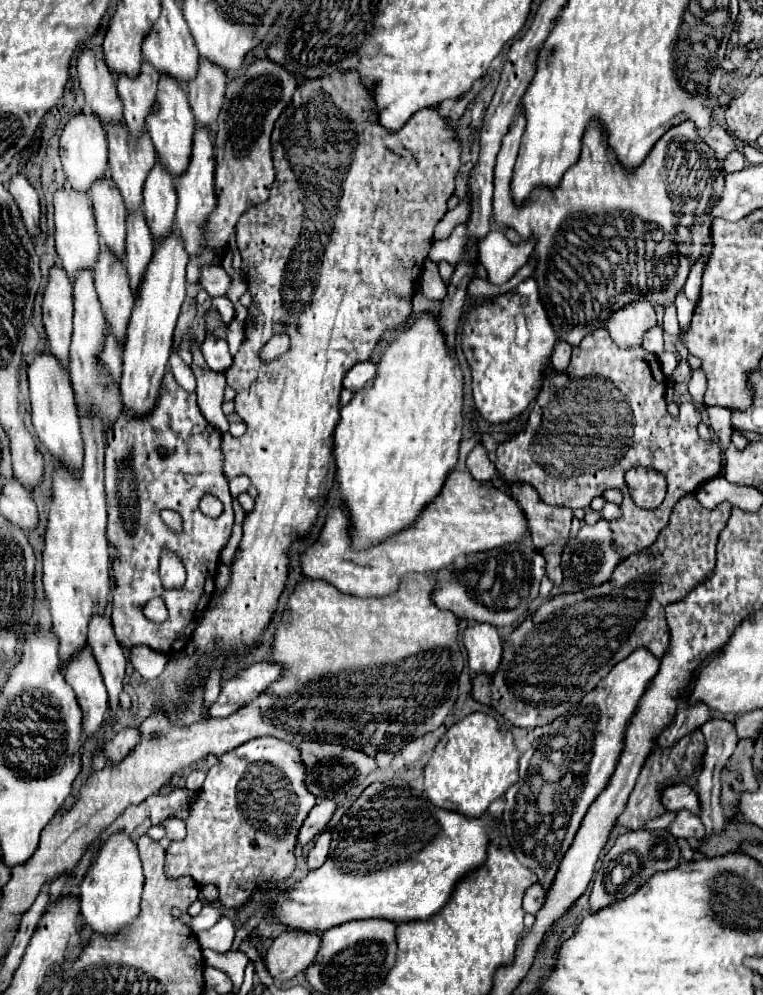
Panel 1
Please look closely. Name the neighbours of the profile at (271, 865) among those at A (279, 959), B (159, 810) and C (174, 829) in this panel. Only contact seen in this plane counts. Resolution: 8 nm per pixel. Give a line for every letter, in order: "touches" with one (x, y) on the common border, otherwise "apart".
A: apart
B: touches (192, 802)
C: touches (185, 834)

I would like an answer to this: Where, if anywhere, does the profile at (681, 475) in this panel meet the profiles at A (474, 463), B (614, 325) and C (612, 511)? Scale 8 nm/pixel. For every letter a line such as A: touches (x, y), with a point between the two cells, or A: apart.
A: touches (495, 468)
B: touches (617, 342)
C: touches (620, 515)

